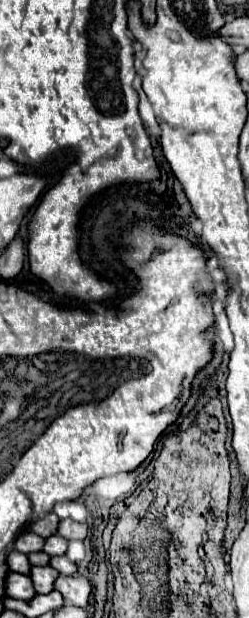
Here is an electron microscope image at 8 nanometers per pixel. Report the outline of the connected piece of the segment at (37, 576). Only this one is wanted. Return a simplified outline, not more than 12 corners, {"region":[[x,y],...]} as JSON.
{"region":[[32,567],[32,581],[38,593],[54,591],[60,573],[52,567]]}

